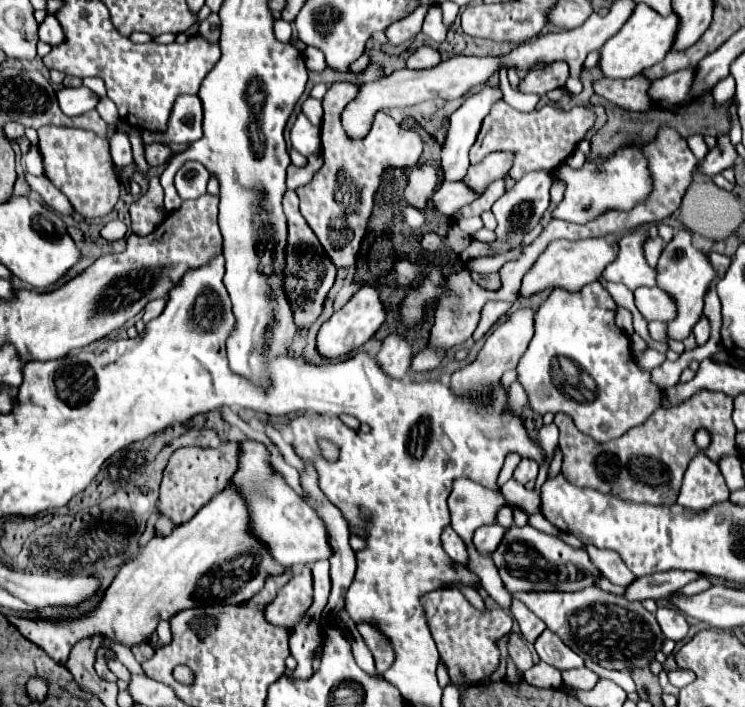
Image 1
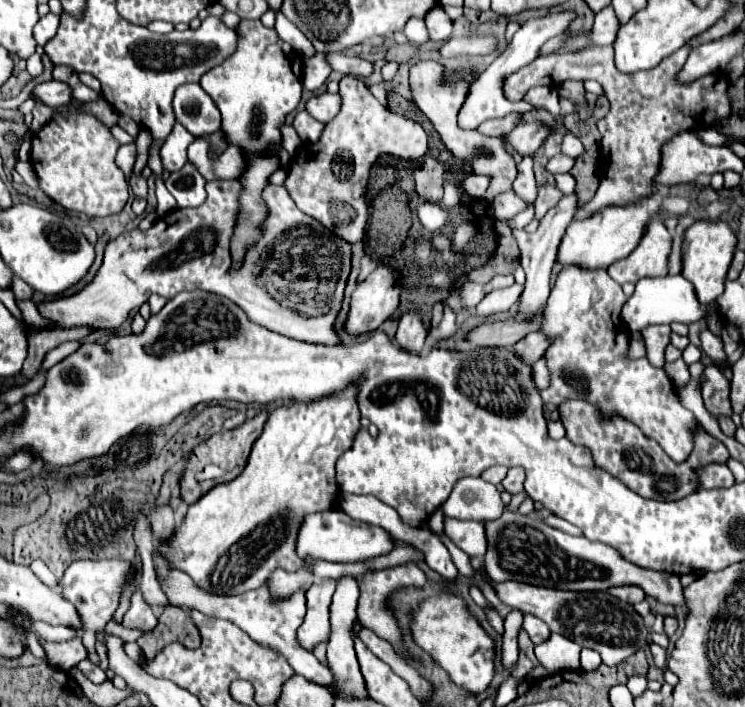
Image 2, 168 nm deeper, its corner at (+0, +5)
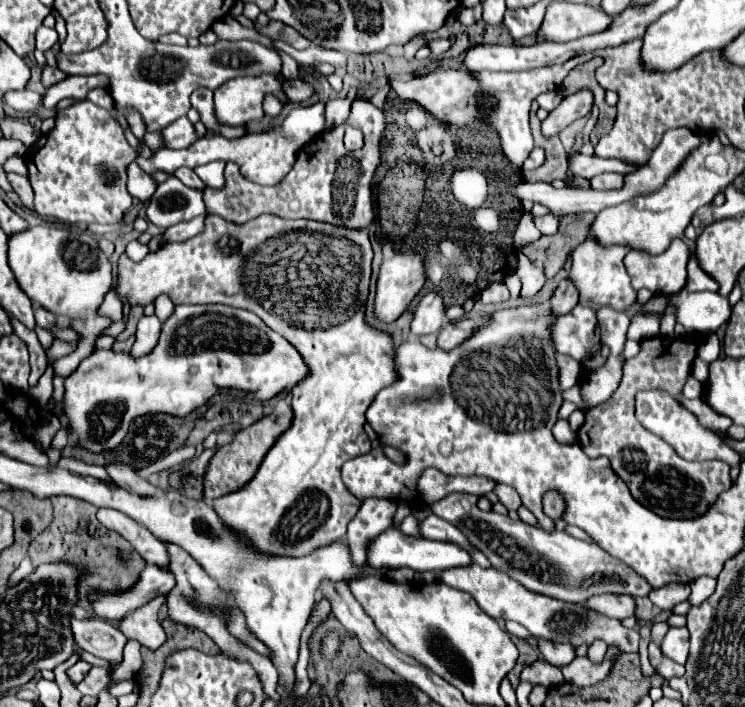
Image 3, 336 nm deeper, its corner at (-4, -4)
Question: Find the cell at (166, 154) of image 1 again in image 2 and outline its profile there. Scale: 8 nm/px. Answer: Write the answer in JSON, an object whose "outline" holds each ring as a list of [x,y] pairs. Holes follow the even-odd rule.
{"outline":[[[180,124],[174,126],[172,134],[168,134],[168,138],[164,140],[162,148],[160,148],[160,158],[162,158],[162,166],[168,172],[180,170],[186,164],[186,146],[192,142],[192,134],[188,134],[188,130]]]}

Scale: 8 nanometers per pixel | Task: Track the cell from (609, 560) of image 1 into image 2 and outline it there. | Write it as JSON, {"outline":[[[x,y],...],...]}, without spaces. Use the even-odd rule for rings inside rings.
{"outline":[[[551,514],[548,518],[544,520],[546,524],[549,526],[552,526],[554,528],[560,529],[566,533],[569,533],[574,536],[582,536],[582,530],[580,530],[578,527],[573,526],[566,520],[559,518],[553,514]]]}

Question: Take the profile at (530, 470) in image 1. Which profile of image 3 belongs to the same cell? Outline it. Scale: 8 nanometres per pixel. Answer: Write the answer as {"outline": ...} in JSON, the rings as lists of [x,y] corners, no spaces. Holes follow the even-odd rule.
{"outline":[[[500,483],[500,485],[494,487],[494,493],[496,493],[496,497],[500,499],[500,503],[502,503],[506,509],[516,511],[516,509],[522,505],[518,493],[516,493],[510,485],[502,485],[502,483]]]}

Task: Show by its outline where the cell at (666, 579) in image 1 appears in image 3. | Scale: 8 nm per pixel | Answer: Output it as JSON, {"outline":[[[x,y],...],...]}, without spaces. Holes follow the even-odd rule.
{"outline":[[[594,595],[592,599],[588,599],[586,605],[590,611],[596,611],[600,615],[608,615],[614,619],[626,619],[630,615],[634,615],[634,599],[630,595]]]}

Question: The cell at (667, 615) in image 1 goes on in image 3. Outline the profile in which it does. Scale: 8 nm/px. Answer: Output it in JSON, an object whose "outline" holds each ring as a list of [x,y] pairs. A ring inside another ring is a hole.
{"outline":[[[670,627],[662,641],[662,651],[676,663],[684,665],[688,657],[688,629],[686,627]]]}

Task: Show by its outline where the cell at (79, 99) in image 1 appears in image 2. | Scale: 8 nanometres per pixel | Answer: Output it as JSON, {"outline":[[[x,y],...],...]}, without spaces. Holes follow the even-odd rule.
{"outline":[[[46,80],[36,84],[36,88],[32,90],[44,104],[58,108],[58,106],[68,106],[72,102],[72,88],[64,82],[58,80]]]}

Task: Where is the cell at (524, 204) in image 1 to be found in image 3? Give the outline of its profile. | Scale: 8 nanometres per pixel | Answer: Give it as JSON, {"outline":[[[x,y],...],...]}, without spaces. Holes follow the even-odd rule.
{"outline":[[[574,155],[570,157],[570,167],[578,177],[584,179],[592,179],[594,175],[600,173],[620,173],[620,175],[630,175],[632,171],[638,171],[638,165],[632,165],[628,161],[620,161],[620,159],[602,159],[596,155]]]}

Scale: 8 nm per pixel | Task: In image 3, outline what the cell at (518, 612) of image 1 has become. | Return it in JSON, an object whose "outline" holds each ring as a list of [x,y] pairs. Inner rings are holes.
{"outline":[[[540,639],[538,647],[544,659],[554,667],[564,667],[572,663],[572,659],[576,657],[576,647],[572,643],[552,643],[552,641]]]}

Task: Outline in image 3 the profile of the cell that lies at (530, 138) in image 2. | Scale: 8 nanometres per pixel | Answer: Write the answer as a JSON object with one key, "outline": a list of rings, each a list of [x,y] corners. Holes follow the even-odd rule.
{"outline":[[[580,89],[568,97],[564,97],[564,101],[548,115],[548,119],[542,121],[542,133],[546,137],[558,135],[572,121],[586,117],[590,113],[592,105],[594,105],[594,95],[590,89]]]}

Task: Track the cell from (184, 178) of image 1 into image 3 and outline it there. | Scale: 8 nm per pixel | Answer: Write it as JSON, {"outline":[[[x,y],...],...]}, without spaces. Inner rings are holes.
{"outline":[[[170,175],[168,181],[158,185],[156,193],[148,201],[146,219],[148,223],[166,231],[168,227],[190,221],[204,211],[206,207],[202,201],[202,191],[186,187],[180,179]]]}

